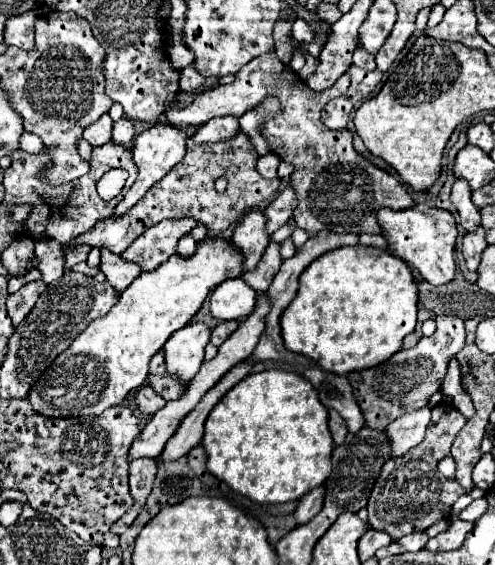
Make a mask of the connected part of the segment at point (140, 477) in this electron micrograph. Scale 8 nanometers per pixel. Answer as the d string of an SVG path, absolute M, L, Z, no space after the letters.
M138 458L138 460L130 462L130 494L134 498L134 504L118 522L114 522L110 532L122 534L136 520L136 516L140 514L140 510L146 504L146 498L152 490L156 472L158 472L156 458Z

